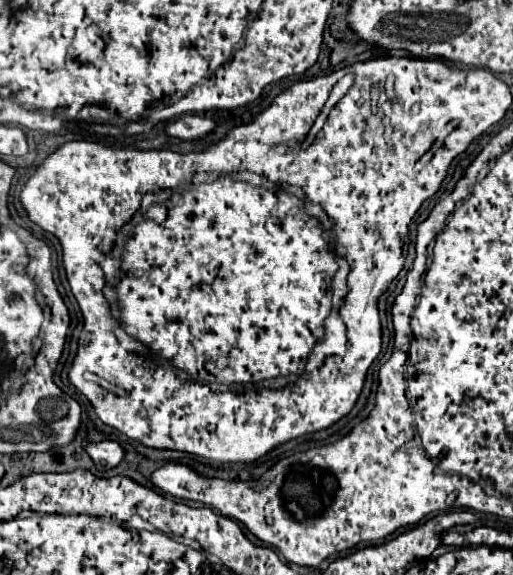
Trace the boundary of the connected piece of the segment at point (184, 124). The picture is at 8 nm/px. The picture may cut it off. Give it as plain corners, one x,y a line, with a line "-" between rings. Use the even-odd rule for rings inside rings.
183,115
179,117
177,121
169,123
167,125
167,133
171,137
177,137
177,139
199,139
199,137
205,137
207,133
211,133
215,129
215,123
207,117
199,117
199,115

